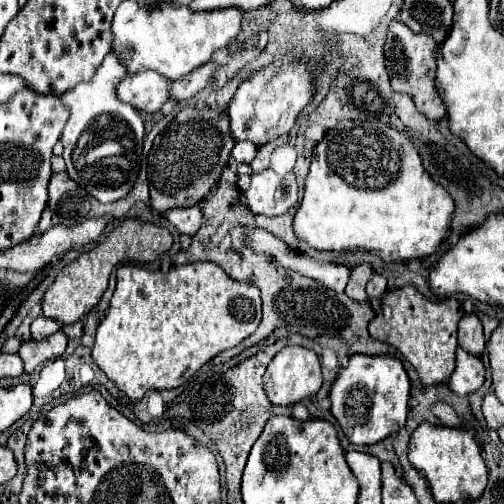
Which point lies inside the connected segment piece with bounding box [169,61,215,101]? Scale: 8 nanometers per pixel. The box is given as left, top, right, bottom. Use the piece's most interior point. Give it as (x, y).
(184, 88)

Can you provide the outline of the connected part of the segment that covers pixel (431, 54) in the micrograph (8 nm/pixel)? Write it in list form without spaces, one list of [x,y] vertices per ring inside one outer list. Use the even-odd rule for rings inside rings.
[[[397,19],[391,21],[389,33],[387,33],[387,43],[385,43],[385,59],[387,59],[387,71],[391,77],[391,85],[395,85],[397,91],[409,93],[415,101],[415,105],[419,107],[419,111],[423,111],[423,115],[427,115],[427,119],[431,121],[439,121],[447,115],[445,103],[437,93],[435,87],[435,53],[437,53],[439,45],[435,43],[435,39],[431,39],[431,35],[427,33],[413,33],[405,23],[399,23]]]

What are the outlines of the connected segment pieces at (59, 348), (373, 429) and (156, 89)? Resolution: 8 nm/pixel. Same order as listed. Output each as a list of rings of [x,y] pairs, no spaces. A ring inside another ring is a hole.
[[[59,329],[57,333],[45,337],[45,339],[25,341],[21,345],[21,349],[19,349],[19,355],[21,355],[23,363],[25,363],[25,371],[33,373],[41,363],[61,357],[65,353],[65,347],[67,347],[67,337]]]
[[[355,353],[349,357],[349,365],[337,375],[331,387],[331,411],[351,443],[379,443],[403,427],[409,411],[409,391],[409,375],[397,357]]]
[[[141,69],[137,73],[127,73],[117,83],[117,97],[123,103],[131,103],[137,111],[157,113],[169,99],[167,83],[171,83],[167,77]]]

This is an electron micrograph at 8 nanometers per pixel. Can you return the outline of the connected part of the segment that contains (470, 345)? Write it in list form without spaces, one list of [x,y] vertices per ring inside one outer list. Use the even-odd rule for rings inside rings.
[[[465,313],[459,319],[457,337],[459,337],[461,347],[471,351],[473,355],[481,355],[481,351],[485,349],[485,339],[483,339],[483,325],[477,313]]]

